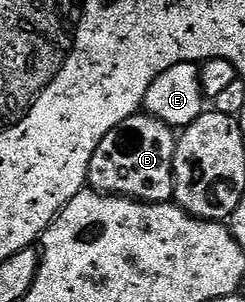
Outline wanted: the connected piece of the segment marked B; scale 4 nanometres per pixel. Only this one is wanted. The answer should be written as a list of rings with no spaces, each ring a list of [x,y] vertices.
[[[137,115],[126,119],[102,143],[98,143],[98,151],[94,151],[94,159],[90,159],[88,185],[95,192],[106,193],[114,197],[131,197],[133,201],[142,201],[149,205],[159,205],[173,200],[176,191],[176,176],[172,168],[176,158],[178,137],[172,126],[159,121],[157,117]]]

